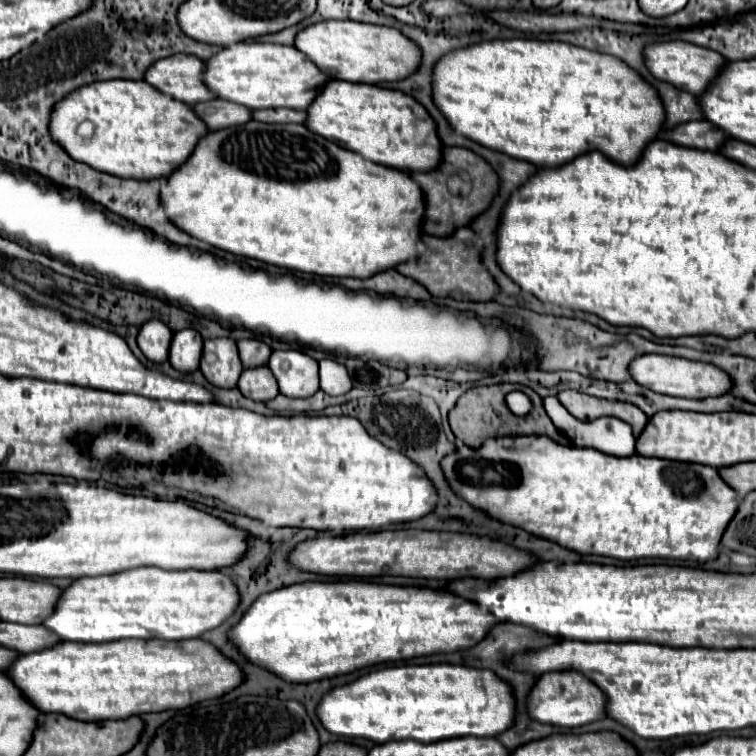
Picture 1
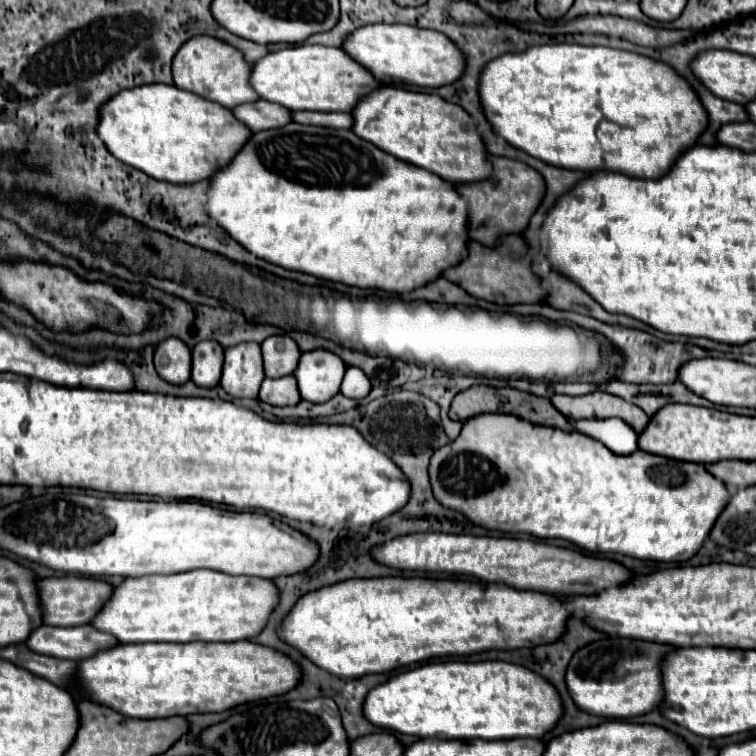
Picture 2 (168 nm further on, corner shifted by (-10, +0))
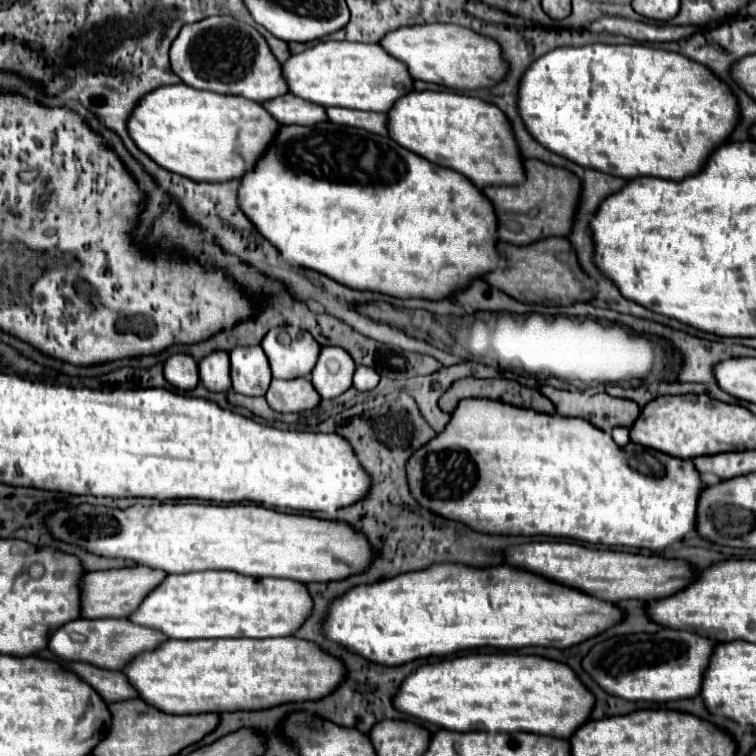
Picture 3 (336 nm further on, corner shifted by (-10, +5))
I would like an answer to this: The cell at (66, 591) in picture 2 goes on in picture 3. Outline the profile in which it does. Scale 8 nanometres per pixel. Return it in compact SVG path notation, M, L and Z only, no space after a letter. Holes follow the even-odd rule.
M133 566L123 570L87 572L81 580L81 614L83 618L125 618L139 608L139 602L155 588L167 572L151 570L147 566Z

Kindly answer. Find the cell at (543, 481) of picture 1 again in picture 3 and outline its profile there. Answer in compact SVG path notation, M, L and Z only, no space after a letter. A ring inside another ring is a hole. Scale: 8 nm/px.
M465 398L459 402L455 412L451 414L449 424L441 434L437 434L427 446L421 446L411 454L407 460L407 482L411 496L419 502L419 506L425 506L425 510L433 510L433 514L439 514L447 520L459 520L467 524L469 528L483 532L483 534L513 534L513 536L559 536L559 538L573 538L589 544L605 544L605 546L629 546L629 548L647 548L653 552L661 552L663 548L671 546L673 542L679 542L689 530L695 528L695 506L701 492L701 478L695 470L691 460L673 458L669 454L629 444L627 448L621 448L613 442L613 438L591 426L589 422L583 422L581 418L563 418L557 414L539 414L535 410L527 408L515 408L505 402L495 402L487 398Z

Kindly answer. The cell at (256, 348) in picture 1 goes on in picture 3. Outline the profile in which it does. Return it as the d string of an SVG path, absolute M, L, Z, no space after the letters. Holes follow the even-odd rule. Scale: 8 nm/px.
M291 326L271 328L263 338L261 348L269 358L273 378L281 380L309 376L321 350L307 330Z

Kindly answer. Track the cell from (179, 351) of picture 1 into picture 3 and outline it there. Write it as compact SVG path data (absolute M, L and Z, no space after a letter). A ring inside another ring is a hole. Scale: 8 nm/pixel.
M213 352L199 362L199 378L201 384L211 392L229 392L231 378L229 378L229 354L227 352Z

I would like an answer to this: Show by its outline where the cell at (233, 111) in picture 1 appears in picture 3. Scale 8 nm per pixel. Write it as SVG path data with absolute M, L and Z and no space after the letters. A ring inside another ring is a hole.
M285 94L273 98L263 104L271 116L281 124L299 124L311 126L315 122L325 122L327 112L323 106L315 106L315 102L303 102L303 98L295 98L293 94Z

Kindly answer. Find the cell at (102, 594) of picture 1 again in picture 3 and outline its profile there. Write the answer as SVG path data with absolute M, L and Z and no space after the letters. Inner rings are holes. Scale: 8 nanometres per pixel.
M237 572L171 574L129 616L131 622L161 630L169 638L271 638L293 636L311 616L307 584L283 578L253 578Z

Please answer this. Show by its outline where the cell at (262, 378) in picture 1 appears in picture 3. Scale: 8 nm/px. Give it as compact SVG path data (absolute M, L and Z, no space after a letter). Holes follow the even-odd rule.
M293 378L293 380L273 380L267 394L267 404L283 414L313 410L321 398L317 390L311 386L309 378Z

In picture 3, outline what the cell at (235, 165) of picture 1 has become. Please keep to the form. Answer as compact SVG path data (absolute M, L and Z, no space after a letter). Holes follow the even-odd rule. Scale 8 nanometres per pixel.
M321 122L315 126L281 126L275 140L269 144L265 156L257 162L255 170L247 172L241 178L241 208L247 214L247 218L257 226L257 230L283 254L285 260L299 264L303 268L317 270L335 282L349 286L353 290L371 290L381 292L395 298L423 298L423 300L443 300L455 296L467 282L473 282L477 278L483 278L483 274L489 274L491 270L497 270L505 266L505 260L501 252L497 250L497 214L491 204L491 200L467 178L463 178L459 172L435 166L433 162L427 162L427 158L399 146L389 136L371 134L367 130L339 126L333 122Z

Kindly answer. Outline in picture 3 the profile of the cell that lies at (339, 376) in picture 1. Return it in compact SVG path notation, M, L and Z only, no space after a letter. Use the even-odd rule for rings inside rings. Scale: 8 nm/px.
M357 366L355 376L353 376L353 386L357 390L367 392L367 390L373 390L377 384L379 384L379 374L375 370L371 370L367 366Z

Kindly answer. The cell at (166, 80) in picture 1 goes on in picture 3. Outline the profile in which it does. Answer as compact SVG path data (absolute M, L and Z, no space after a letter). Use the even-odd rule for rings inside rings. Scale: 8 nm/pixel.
M209 16L201 22L187 24L171 46L171 68L191 88L211 90L217 94L235 94L255 102L267 102L271 98L287 94L287 82L283 82L283 66L273 56L265 38L249 24L231 16ZM205 44L205 74L197 68L195 50Z

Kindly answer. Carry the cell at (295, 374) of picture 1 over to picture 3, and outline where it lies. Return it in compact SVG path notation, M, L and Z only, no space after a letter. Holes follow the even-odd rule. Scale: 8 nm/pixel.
M325 346L321 348L317 366L311 372L311 382L321 398L333 400L351 388L353 372L355 362L343 348Z

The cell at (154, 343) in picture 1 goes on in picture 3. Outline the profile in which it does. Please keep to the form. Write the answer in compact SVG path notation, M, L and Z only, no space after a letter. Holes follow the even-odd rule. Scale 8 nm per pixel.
M175 354L171 356L165 366L163 366L165 378L171 386L175 386L177 390L189 392L197 386L199 382L199 374L197 374L197 362L187 356L187 354Z

